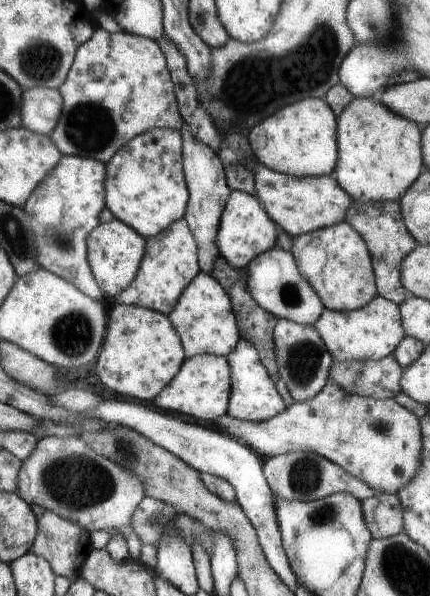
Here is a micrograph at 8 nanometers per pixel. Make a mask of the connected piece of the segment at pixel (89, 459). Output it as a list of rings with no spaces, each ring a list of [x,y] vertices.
[[[52,435],[39,438],[34,451],[21,462],[18,471],[18,489],[16,495],[22,497],[28,505],[45,507],[48,511],[56,513],[62,519],[68,519],[88,533],[91,531],[117,529],[124,534],[130,559],[140,560],[142,543],[131,527],[131,518],[138,504],[146,497],[144,485],[138,477],[134,477],[126,467],[114,463],[108,457],[102,457],[90,448],[85,441],[75,435],[68,437],[56,437]]]

